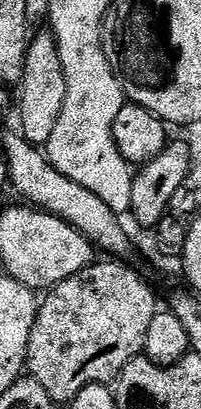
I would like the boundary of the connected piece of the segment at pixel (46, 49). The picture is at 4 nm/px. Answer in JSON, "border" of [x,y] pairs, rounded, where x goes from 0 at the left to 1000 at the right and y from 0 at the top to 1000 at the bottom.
{"border":[[[239,73],[204,76],[159,88],[134,120],[134,149],[114,169],[114,188],[95,205],[104,220],[104,311],[100,318],[139,350],[219,355],[254,335],[274,306],[294,296],[294,276],[313,276],[313,247],[333,247],[333,188],[313,178],[313,149],[294,139],[284,93]]]}

